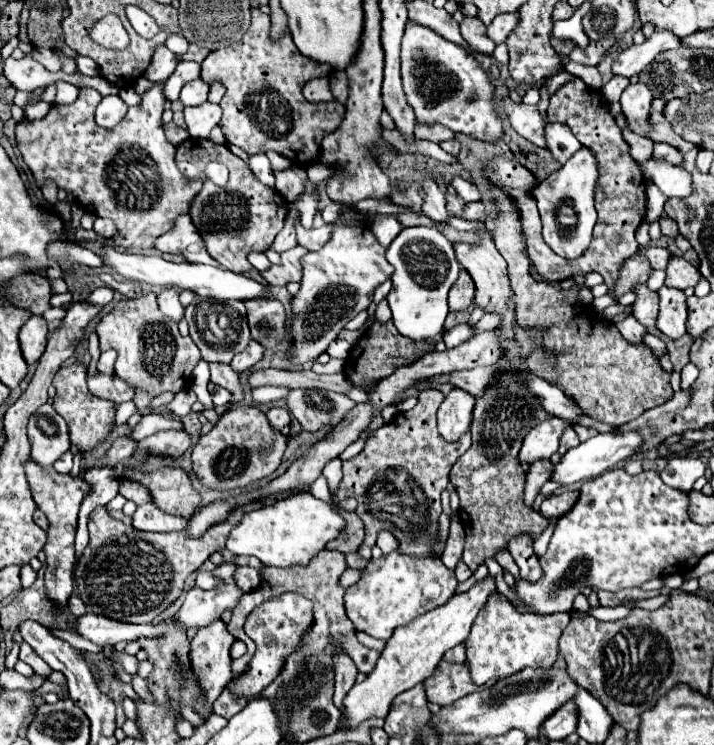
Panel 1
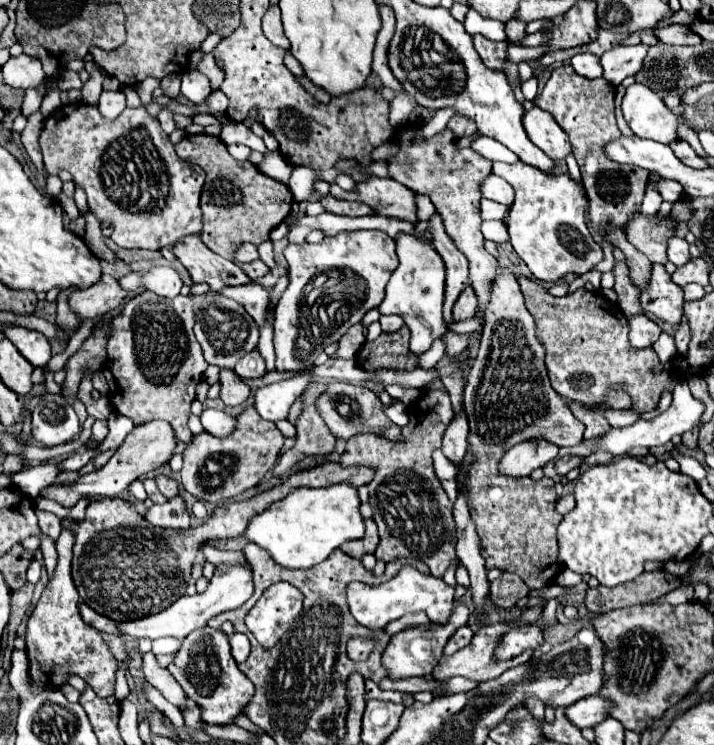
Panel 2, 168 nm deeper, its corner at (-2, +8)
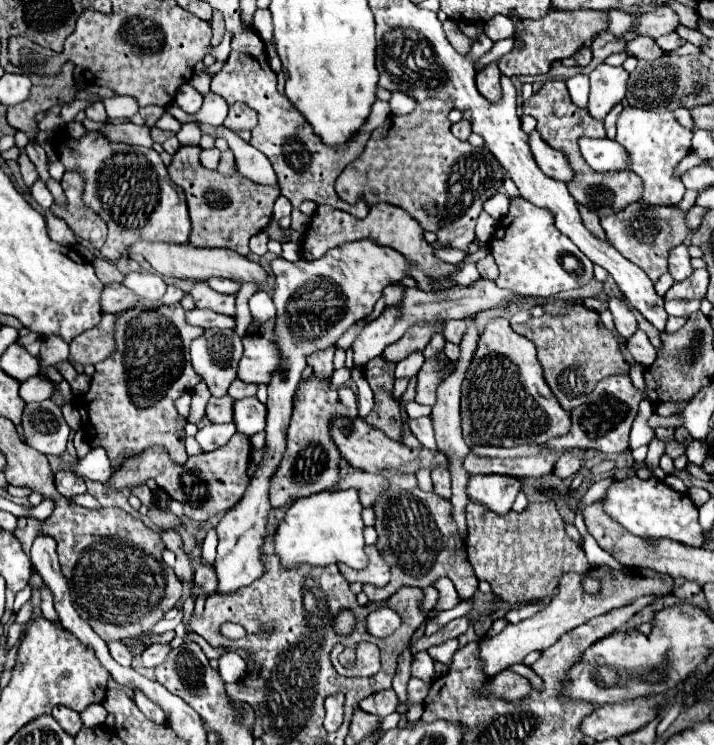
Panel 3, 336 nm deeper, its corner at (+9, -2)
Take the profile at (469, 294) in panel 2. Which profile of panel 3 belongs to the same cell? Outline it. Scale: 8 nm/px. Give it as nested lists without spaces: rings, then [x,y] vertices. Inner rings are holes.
[[[450,320],[444,326],[444,338],[452,344],[460,344],[462,336],[466,334],[466,322],[464,320]]]

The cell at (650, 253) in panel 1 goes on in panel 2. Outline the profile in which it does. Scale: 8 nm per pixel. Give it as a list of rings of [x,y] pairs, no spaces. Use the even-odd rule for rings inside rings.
[[[677,236],[669,238],[669,242],[667,242],[667,258],[669,258],[669,262],[673,262],[675,266],[683,266],[683,264],[691,258],[687,240],[677,238]]]

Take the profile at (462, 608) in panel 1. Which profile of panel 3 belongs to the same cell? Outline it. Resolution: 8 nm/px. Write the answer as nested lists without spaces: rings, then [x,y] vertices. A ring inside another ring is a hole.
[[[418,652],[412,660],[412,676],[432,682],[434,680],[434,660],[428,656],[428,652]]]

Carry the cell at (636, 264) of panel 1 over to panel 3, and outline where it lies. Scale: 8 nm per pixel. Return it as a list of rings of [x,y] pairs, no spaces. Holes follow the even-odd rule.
[[[644,200],[628,204],[624,210],[602,216],[600,224],[606,232],[608,242],[630,262],[640,266],[652,282],[656,282],[664,272],[668,272],[668,252],[682,244],[686,236],[690,234],[690,228],[686,226],[686,212],[676,206],[654,206]]]

